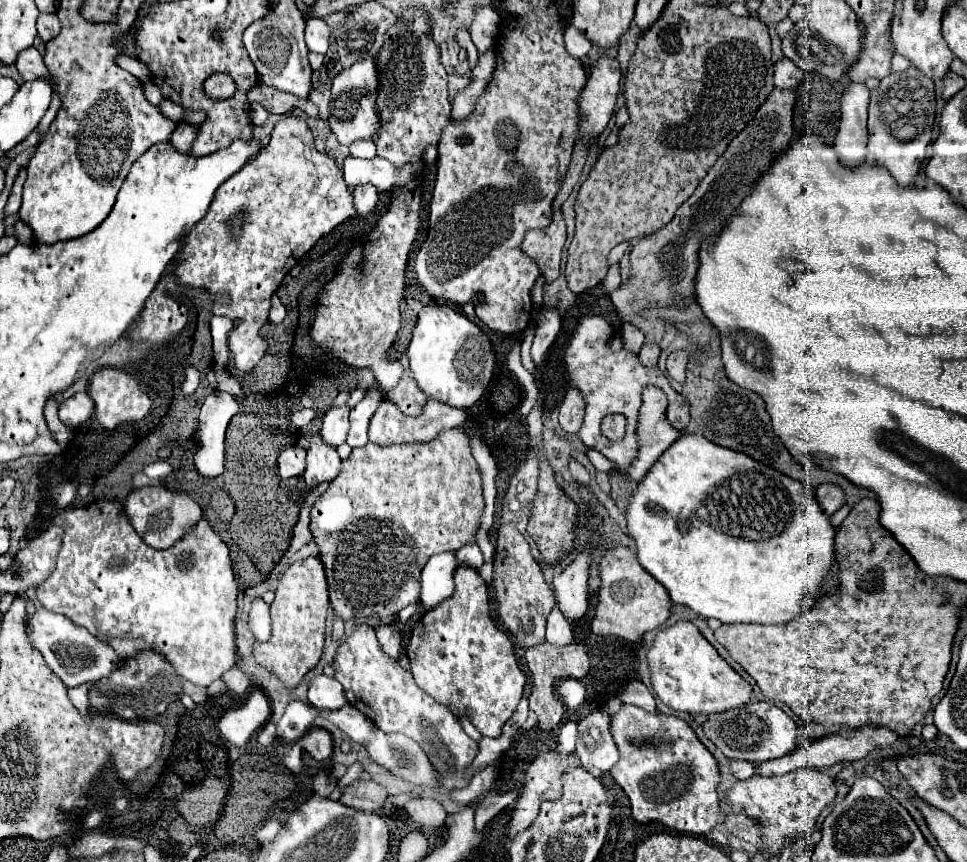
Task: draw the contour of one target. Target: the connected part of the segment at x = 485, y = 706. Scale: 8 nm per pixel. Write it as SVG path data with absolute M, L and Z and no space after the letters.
M459 567L455 571L455 593L451 601L443 601L439 609L425 613L413 627L411 641L407 645L407 657L415 683L425 689L435 701L449 707L457 717L469 717L483 737L499 737L501 727L513 715L517 703L523 697L525 675L517 665L513 643L509 635L495 625L489 613L487 585L479 573L471 567Z

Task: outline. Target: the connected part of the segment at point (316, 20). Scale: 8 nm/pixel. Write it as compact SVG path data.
M311 17L305 23L305 43L313 53L325 55L329 49L329 25L321 17Z

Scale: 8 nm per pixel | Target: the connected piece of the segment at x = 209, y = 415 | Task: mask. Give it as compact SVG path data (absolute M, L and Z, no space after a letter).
M219 391L219 395L209 395L199 413L197 427L197 451L195 451L195 471L213 479L225 471L225 429L231 417L239 411L233 395Z

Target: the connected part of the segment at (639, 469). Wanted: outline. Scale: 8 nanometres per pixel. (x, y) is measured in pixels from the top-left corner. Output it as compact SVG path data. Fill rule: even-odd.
M647 385L643 389L643 405L639 409L639 423L637 423L639 453L627 469L631 481L643 479L643 473L647 473L651 463L655 463L657 457L663 451L667 451L681 435L669 425L665 409L667 409L665 393L655 385Z

